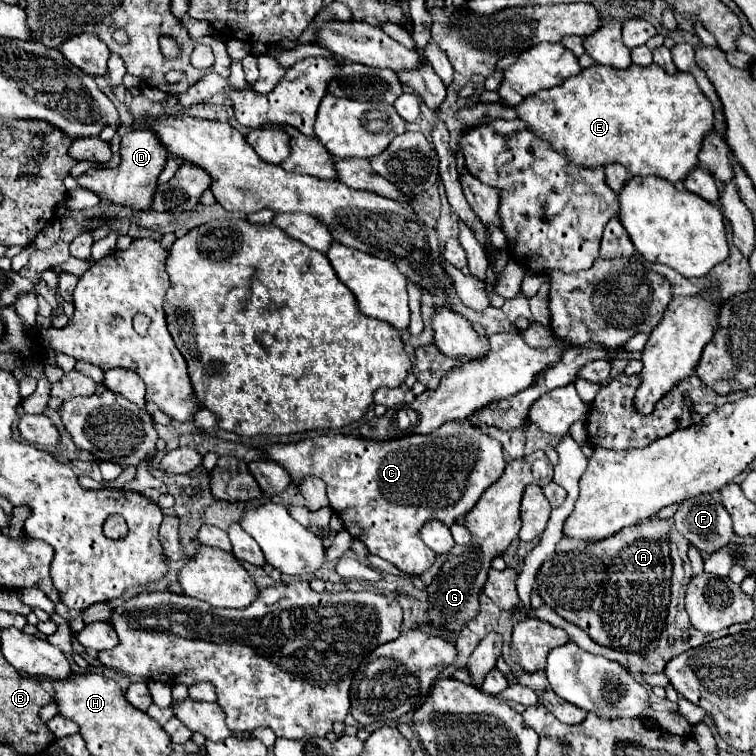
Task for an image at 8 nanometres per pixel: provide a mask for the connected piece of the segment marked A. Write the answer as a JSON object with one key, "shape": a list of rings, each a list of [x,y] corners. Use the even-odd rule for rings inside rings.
{"shape":[[[651,516],[585,548],[555,554],[537,572],[539,596],[561,618],[585,630],[597,644],[621,652],[647,654],[665,628],[663,620],[671,600],[673,562],[667,542],[669,526],[665,524],[669,522]]]}

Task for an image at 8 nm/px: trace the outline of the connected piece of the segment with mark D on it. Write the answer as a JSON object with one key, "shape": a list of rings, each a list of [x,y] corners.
{"shape":[[[137,130],[137,132],[127,132],[121,138],[121,162],[115,168],[103,170],[103,172],[85,172],[77,178],[81,188],[87,188],[103,202],[113,202],[113,204],[123,204],[133,210],[147,210],[153,192],[157,188],[157,176],[165,168],[165,144],[151,132],[151,130]]]}

